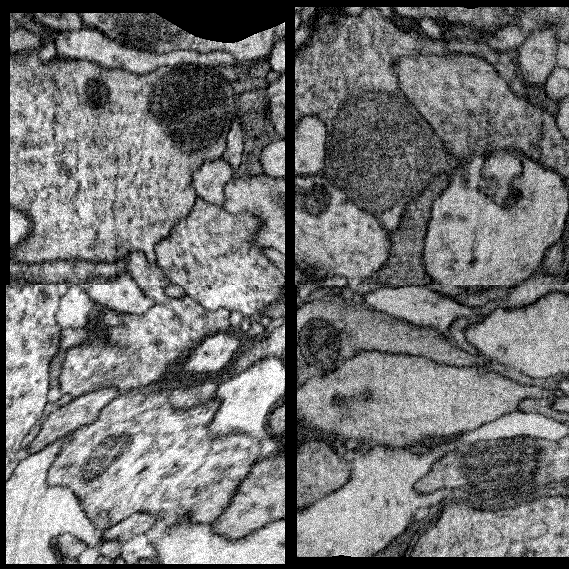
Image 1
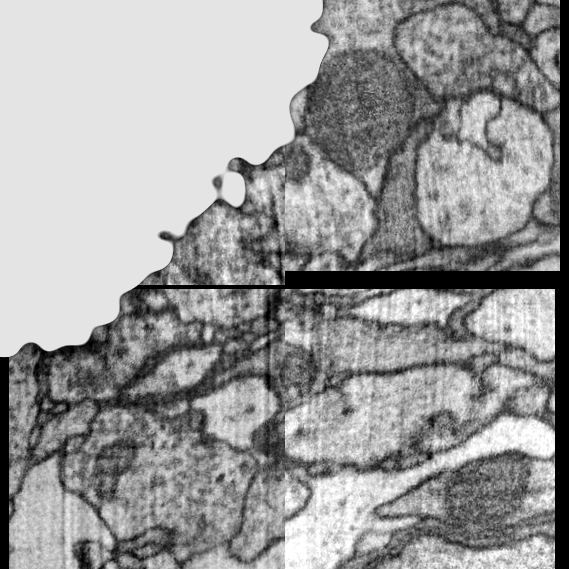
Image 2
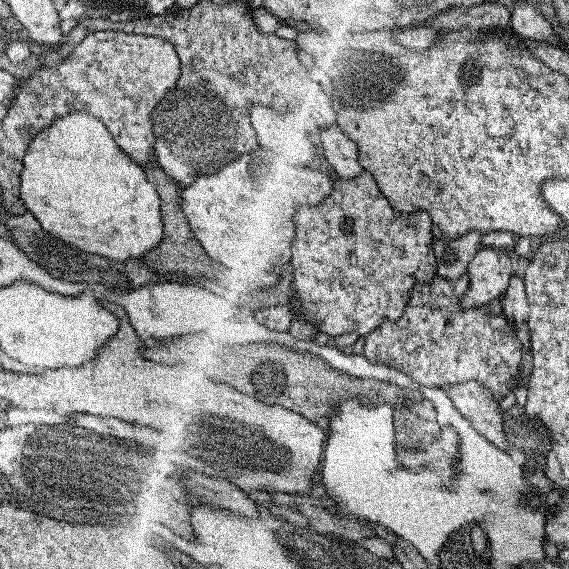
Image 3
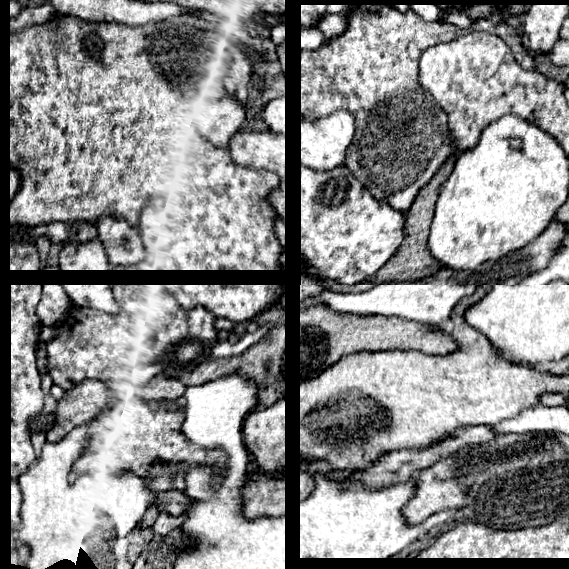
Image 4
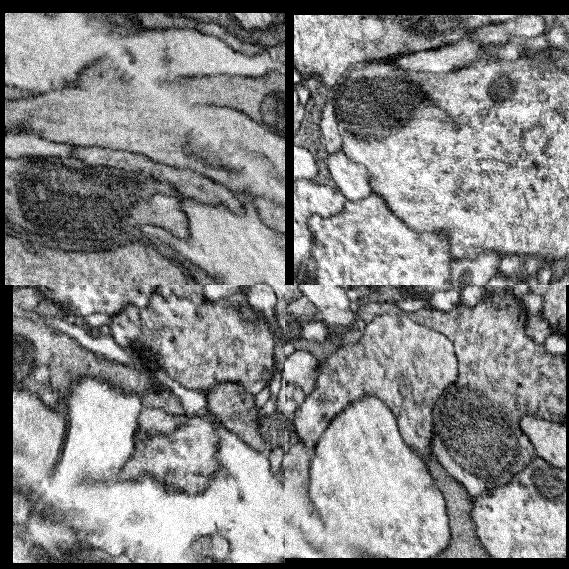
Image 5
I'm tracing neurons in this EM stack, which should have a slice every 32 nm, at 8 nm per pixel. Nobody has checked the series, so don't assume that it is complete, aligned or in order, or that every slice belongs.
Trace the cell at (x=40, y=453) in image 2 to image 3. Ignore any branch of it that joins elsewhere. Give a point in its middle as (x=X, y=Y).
(x=471, y=400)

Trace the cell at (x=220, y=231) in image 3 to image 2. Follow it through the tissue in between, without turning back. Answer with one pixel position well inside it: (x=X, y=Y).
(x=289, y=189)

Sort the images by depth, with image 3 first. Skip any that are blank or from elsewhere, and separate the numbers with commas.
3, 5, 4, 1, 2

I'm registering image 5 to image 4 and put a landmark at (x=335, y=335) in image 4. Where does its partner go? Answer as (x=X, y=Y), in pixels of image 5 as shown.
(x=253, y=95)

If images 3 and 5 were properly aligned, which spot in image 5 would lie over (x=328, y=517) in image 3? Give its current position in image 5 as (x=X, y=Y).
(x=51, y=508)

